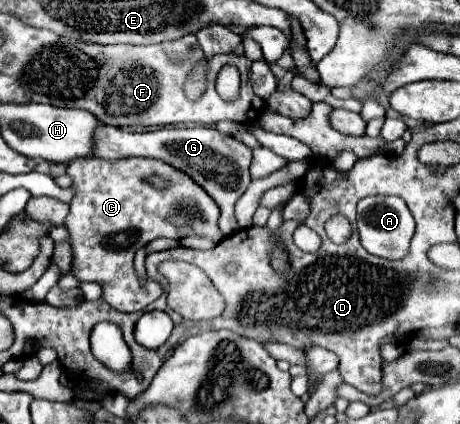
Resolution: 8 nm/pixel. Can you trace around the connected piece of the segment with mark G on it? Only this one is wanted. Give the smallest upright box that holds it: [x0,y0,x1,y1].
[94,124,252,236]

